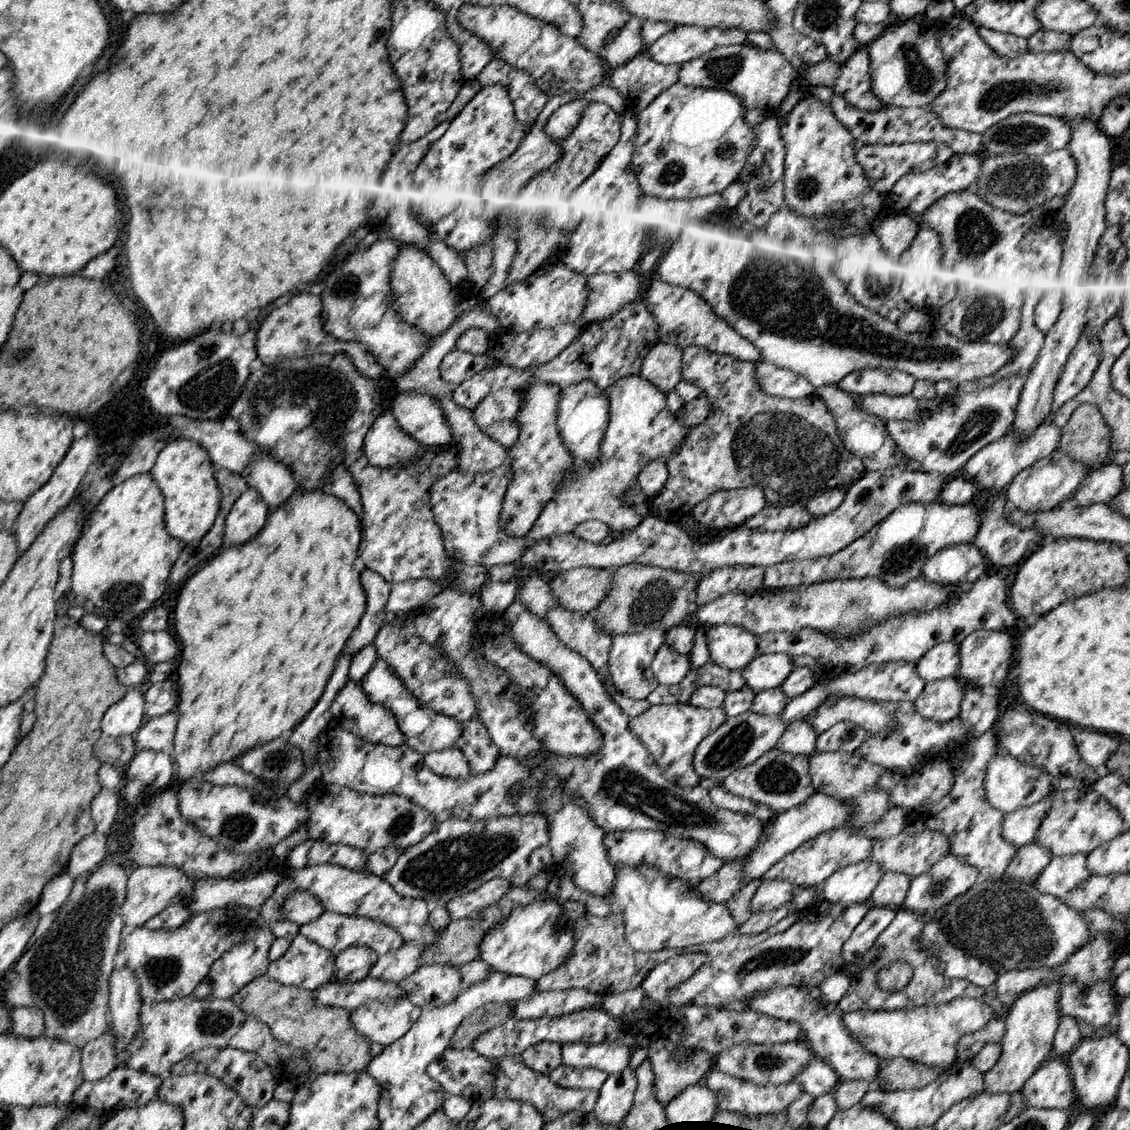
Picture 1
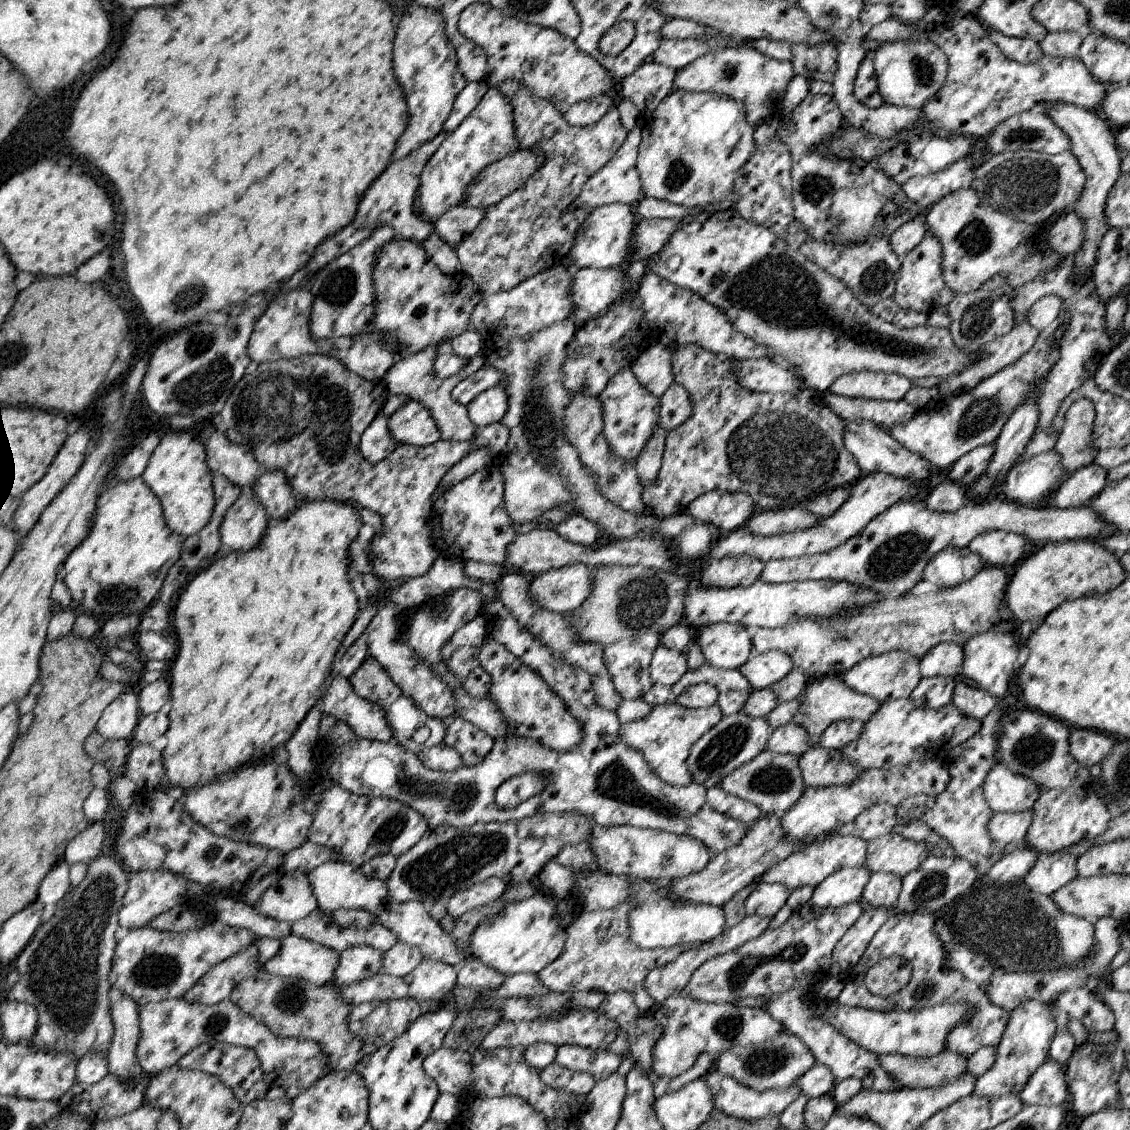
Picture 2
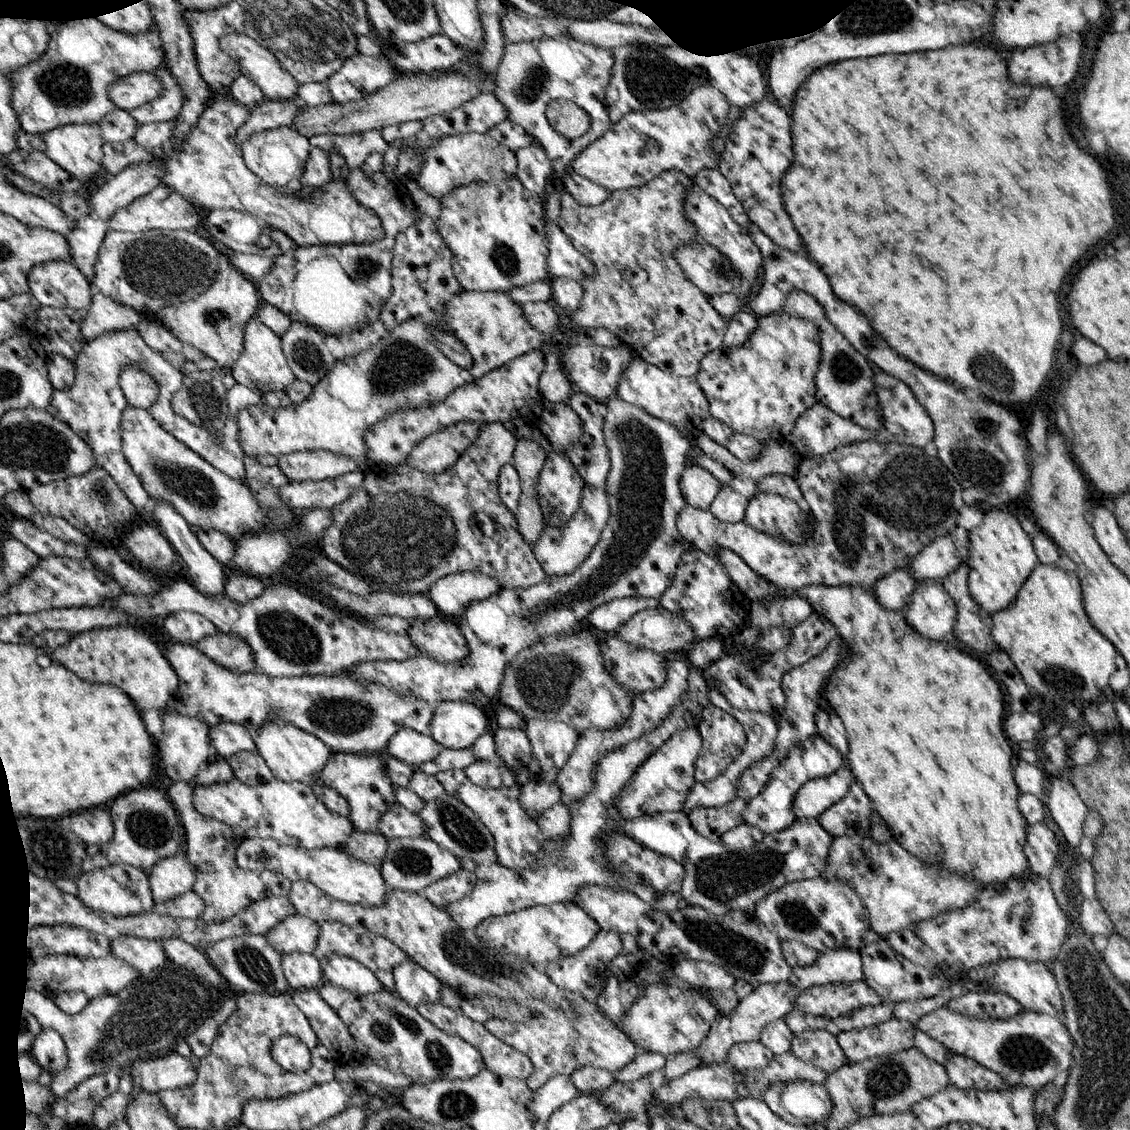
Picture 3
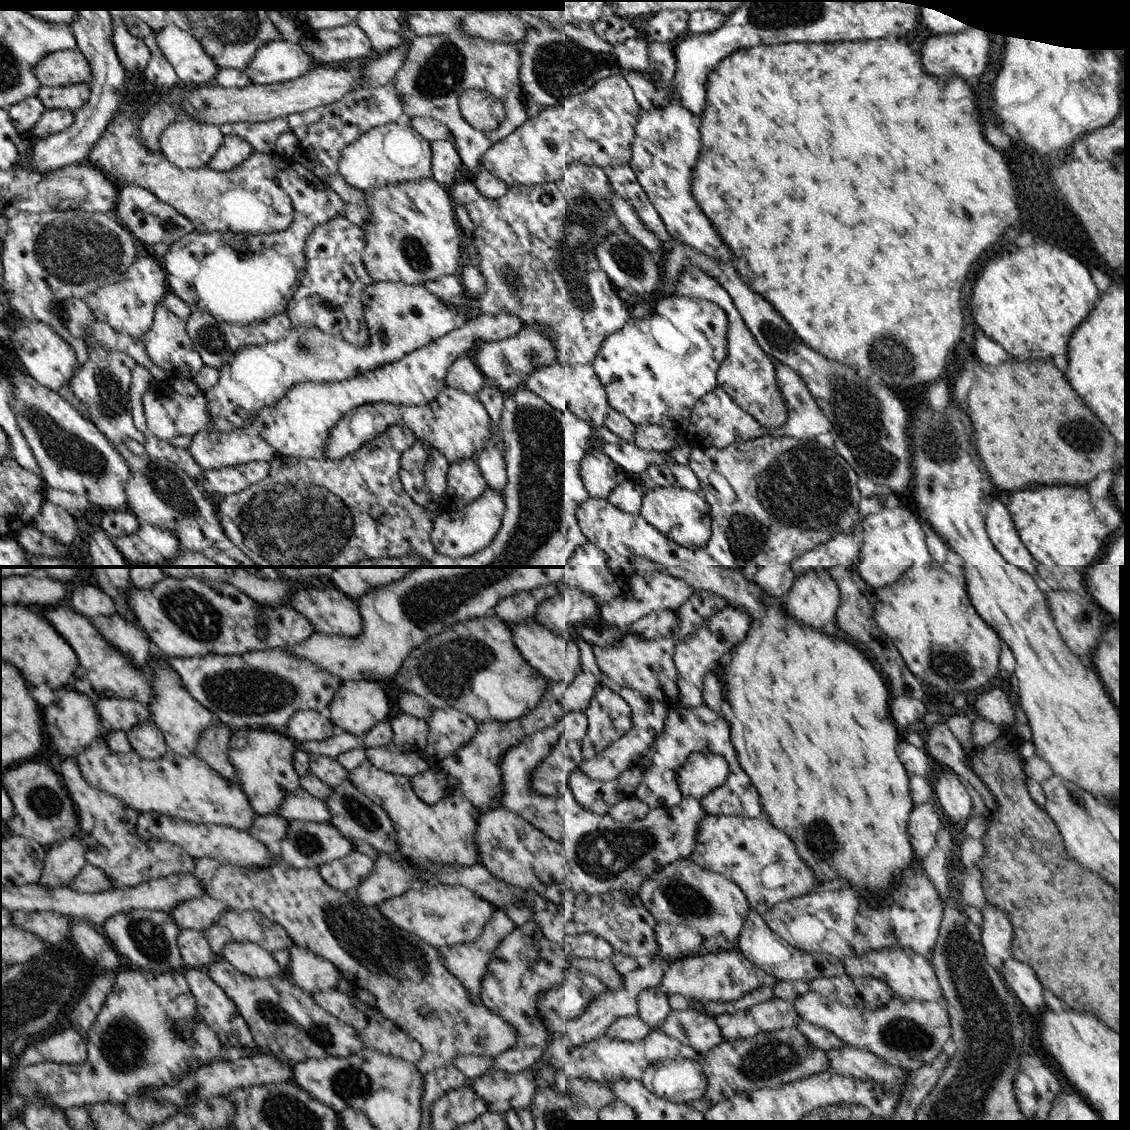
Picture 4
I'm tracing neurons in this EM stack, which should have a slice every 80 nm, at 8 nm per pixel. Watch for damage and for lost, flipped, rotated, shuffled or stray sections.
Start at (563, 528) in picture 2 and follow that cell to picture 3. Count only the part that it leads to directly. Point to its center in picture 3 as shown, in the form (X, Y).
(604, 620)

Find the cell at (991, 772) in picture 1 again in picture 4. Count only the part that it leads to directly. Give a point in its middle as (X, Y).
(62, 863)

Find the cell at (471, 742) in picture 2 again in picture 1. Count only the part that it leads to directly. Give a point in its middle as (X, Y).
(478, 745)

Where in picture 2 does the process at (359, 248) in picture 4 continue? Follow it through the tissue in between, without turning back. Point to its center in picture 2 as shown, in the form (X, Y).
(764, 188)

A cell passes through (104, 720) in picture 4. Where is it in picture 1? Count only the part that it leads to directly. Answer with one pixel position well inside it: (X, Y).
(942, 662)

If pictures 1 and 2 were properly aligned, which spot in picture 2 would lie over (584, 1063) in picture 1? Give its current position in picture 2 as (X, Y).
(578, 1062)

